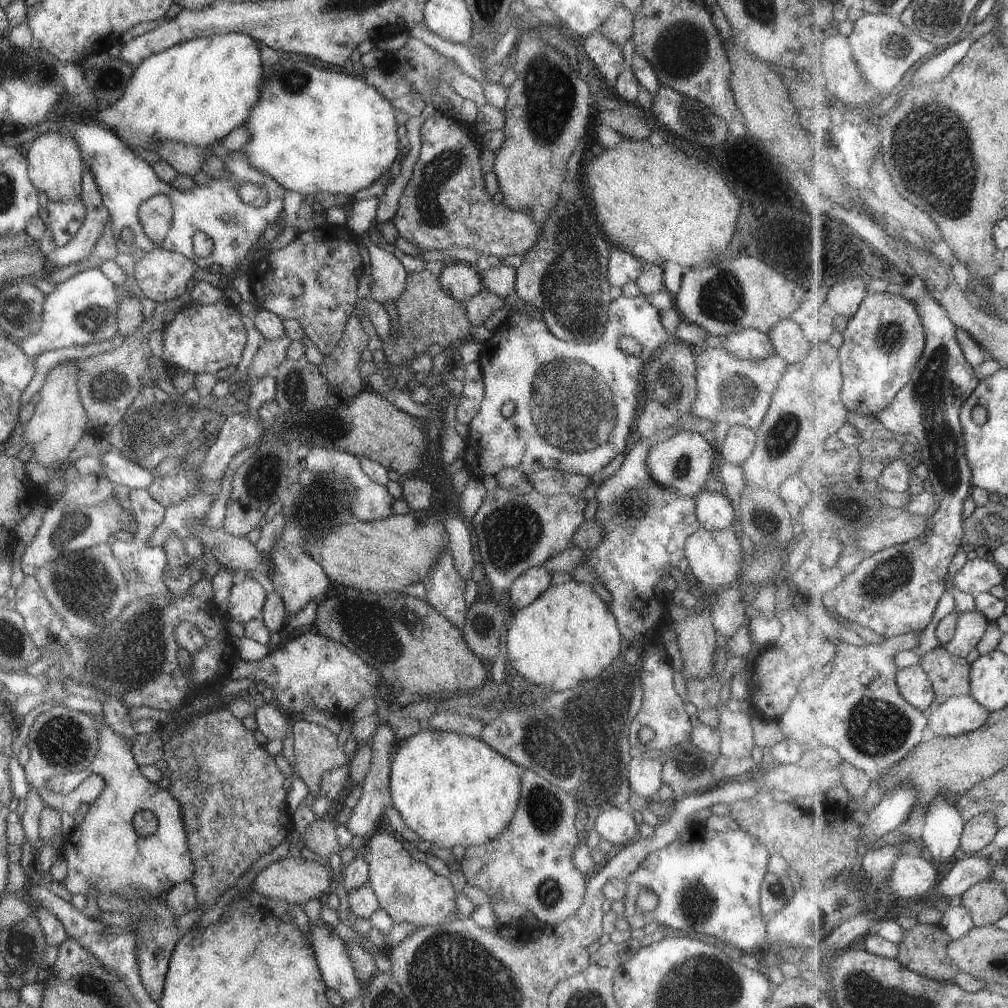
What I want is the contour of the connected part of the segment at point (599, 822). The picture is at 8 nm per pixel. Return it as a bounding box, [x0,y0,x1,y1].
[594,807,638,849]

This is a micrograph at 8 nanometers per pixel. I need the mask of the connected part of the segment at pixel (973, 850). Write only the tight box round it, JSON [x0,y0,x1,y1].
[960,812,999,855]

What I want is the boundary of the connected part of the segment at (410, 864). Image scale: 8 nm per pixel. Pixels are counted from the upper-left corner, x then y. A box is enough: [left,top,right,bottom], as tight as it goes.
[367,832,456,927]

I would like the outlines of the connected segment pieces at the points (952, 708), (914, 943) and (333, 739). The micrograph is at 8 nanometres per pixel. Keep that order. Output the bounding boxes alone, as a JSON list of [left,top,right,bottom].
[[927,695,989,737],[897,923,960,982],[291,718,351,798]]

